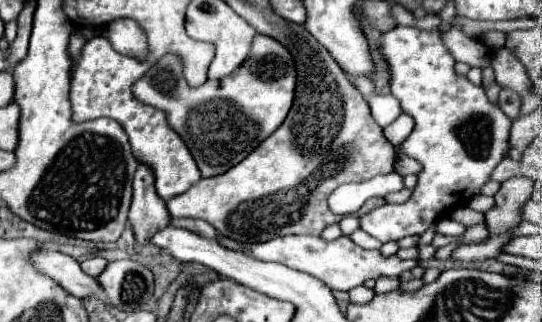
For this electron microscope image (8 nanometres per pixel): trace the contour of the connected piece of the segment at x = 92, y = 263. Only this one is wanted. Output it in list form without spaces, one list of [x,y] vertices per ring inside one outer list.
[[[86,258],[86,260],[82,260],[82,270],[86,272],[86,274],[90,274],[90,276],[100,276],[100,272],[106,268],[106,260],[104,258]]]

